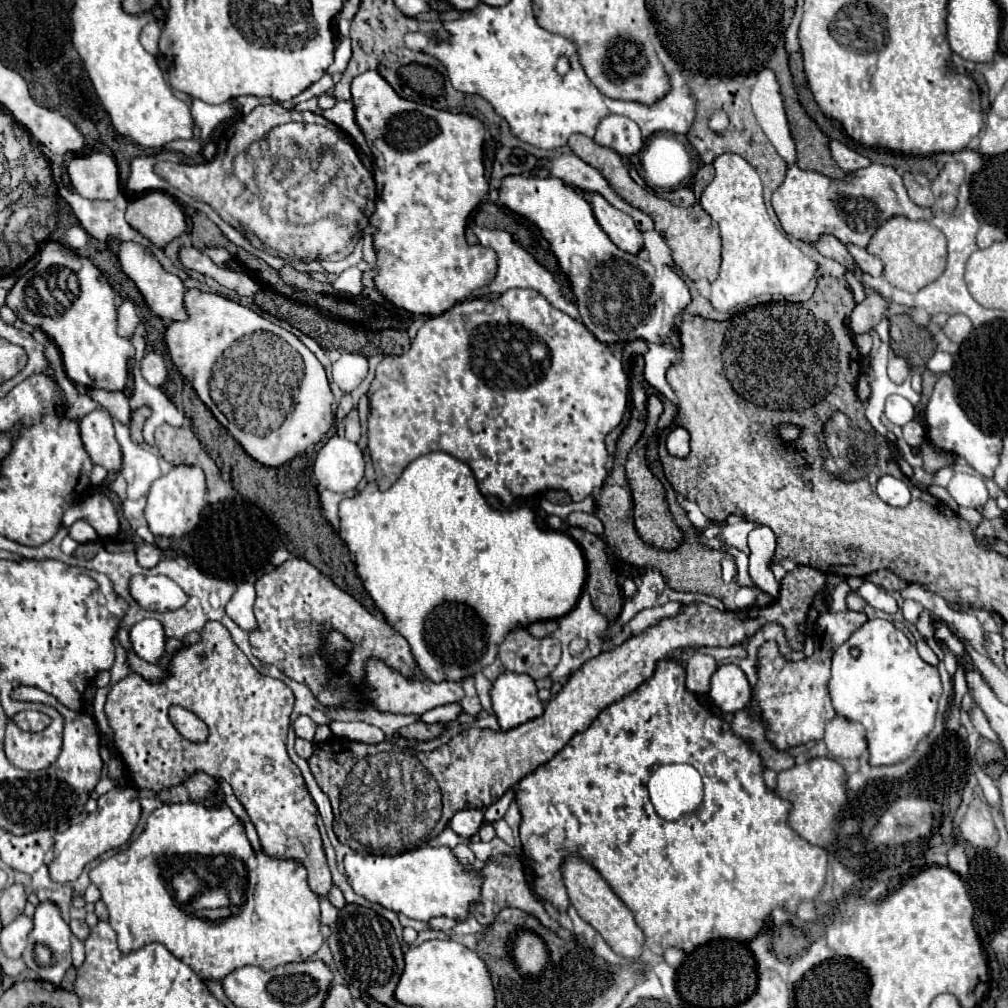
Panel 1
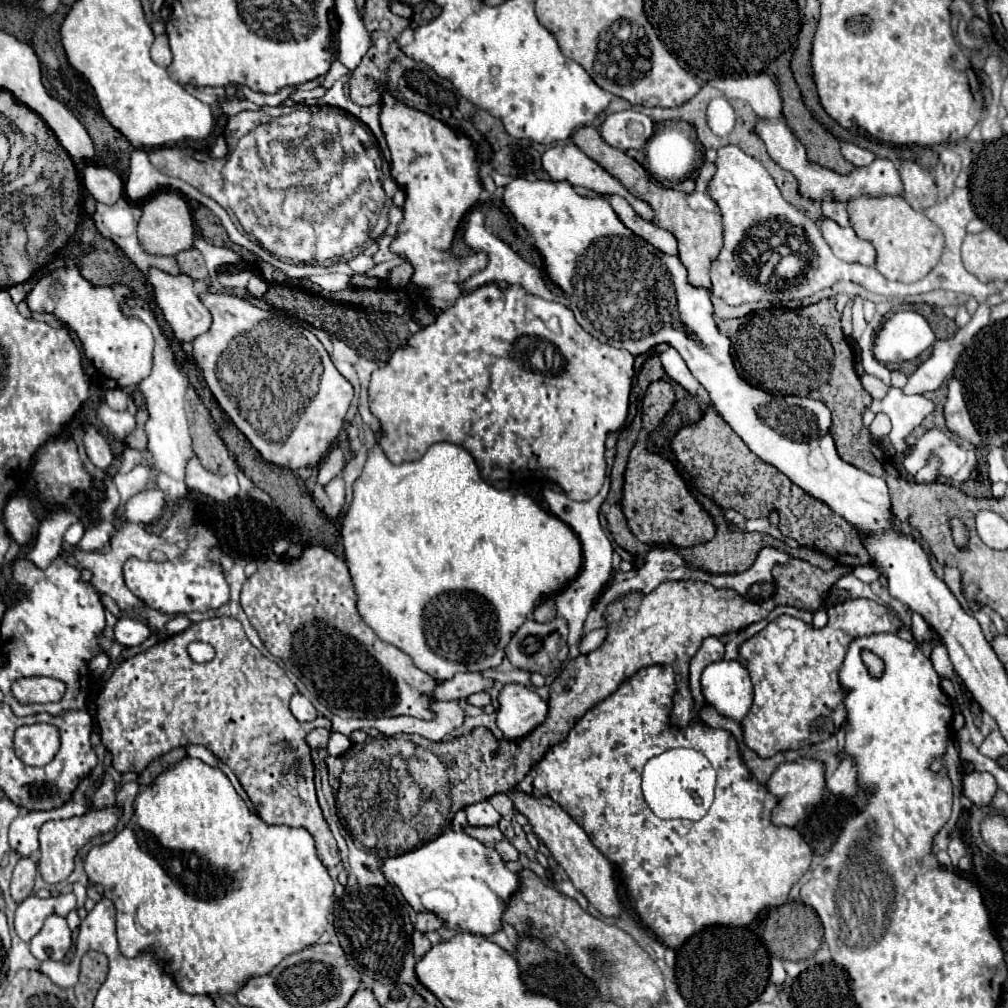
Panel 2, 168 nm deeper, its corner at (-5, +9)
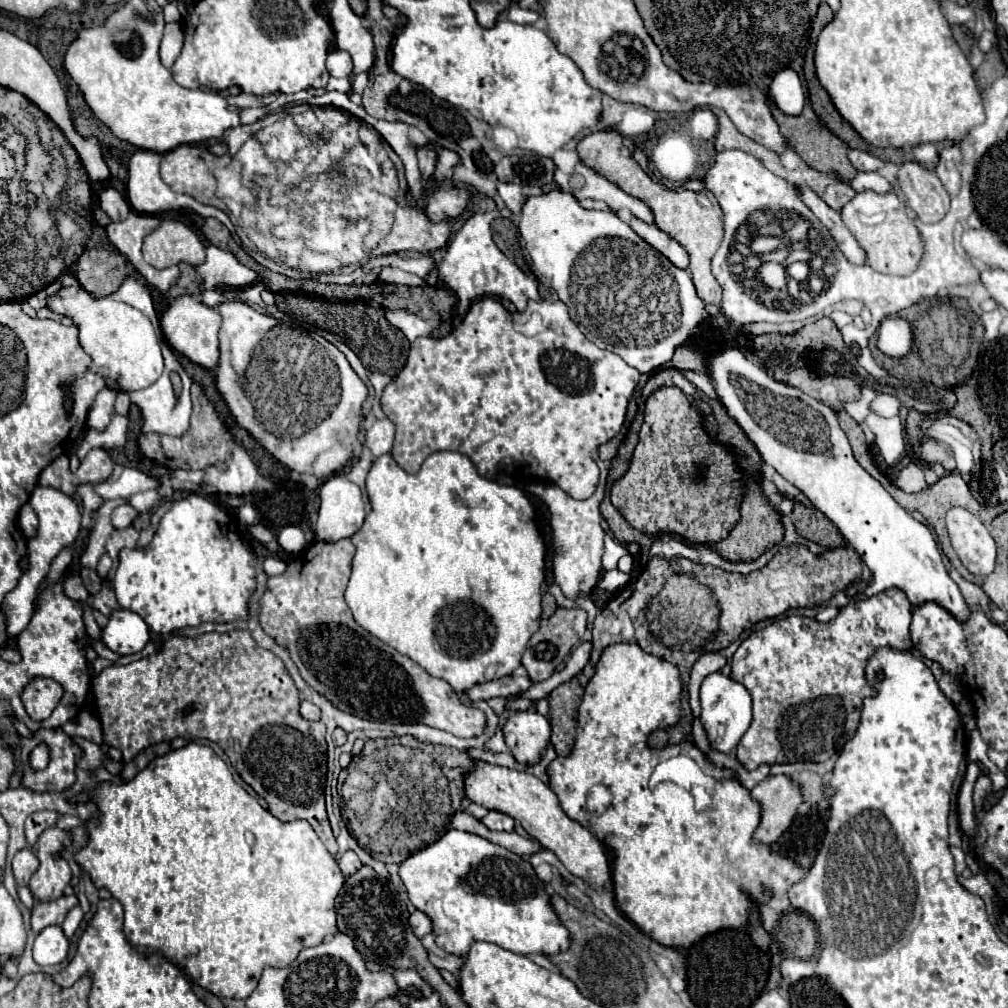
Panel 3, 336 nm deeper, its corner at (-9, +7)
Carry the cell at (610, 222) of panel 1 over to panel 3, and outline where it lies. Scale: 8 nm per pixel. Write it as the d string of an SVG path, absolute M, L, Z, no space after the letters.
M632 217L630 227L654 249L658 249L666 259L670 259L676 267L680 269L688 269L688 253L686 249L674 241L670 235L666 235L664 231L660 231L656 225L646 225L644 221L638 221L636 217Z

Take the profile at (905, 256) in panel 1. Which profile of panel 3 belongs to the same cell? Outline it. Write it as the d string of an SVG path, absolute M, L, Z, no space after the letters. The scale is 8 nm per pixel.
M856 193L856 197L842 207L840 215L866 251L866 263L870 267L890 275L906 275L918 267L918 257L922 257L922 239L918 237L918 229L906 205L894 193Z

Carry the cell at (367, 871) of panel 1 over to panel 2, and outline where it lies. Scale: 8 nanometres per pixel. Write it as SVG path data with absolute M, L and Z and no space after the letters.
M452 829L414 851L384 859L380 871L390 885L400 889L414 911L432 911L446 925L468 929L476 935L490 935L500 929L506 901L518 889L518 875L506 869L492 847Z

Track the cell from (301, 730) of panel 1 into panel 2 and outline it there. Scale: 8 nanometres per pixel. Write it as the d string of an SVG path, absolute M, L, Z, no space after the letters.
M296 693L294 697L292 697L292 701L290 701L290 711L292 711L292 715L298 719L298 721L314 721L316 719L316 709L314 709L314 705L310 703L310 699L308 697L304 697L304 695L300 695L300 693Z

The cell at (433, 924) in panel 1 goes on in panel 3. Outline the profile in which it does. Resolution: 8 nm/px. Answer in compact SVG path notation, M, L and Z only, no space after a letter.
M414 911L408 921L410 921L410 927L412 927L416 937L424 937L424 935L428 935L432 931L432 921L420 911Z

